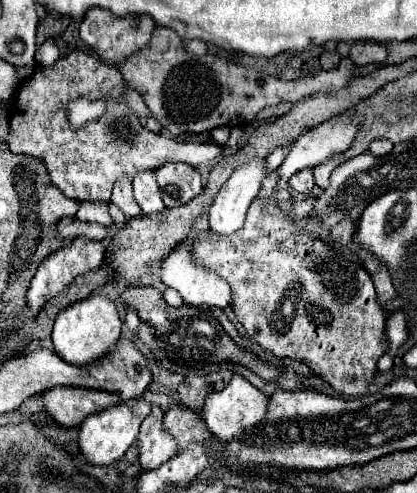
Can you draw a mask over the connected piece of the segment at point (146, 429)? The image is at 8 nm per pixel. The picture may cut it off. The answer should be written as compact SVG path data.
M155 405L147 419L141 423L141 433L137 437L139 445L139 465L143 469L155 469L161 463L177 455L175 439L163 431L163 411Z

